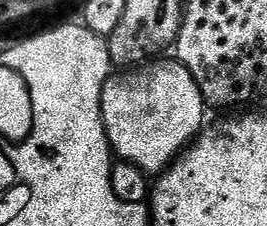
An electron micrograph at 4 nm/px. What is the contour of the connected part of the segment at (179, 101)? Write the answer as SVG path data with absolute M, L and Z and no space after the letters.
M151 61L134 69L120 70L105 81L101 93L103 124L107 130L107 139L111 142L112 152L122 162L137 165L137 169L146 171L151 177L166 171L195 142L205 127L205 104L201 89L197 89L197 81L193 81L189 69L185 69L177 61L163 62Z

